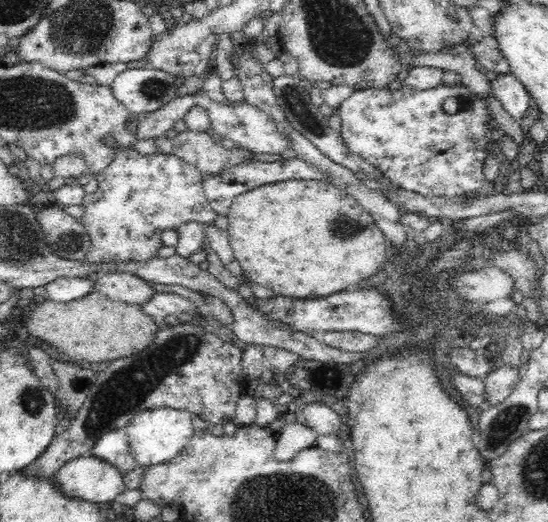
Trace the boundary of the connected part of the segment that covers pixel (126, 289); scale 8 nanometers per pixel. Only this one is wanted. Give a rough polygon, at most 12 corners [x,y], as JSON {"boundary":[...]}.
{"boundary":[[130,272],[100,273],[93,292],[142,306],[157,293]]}

